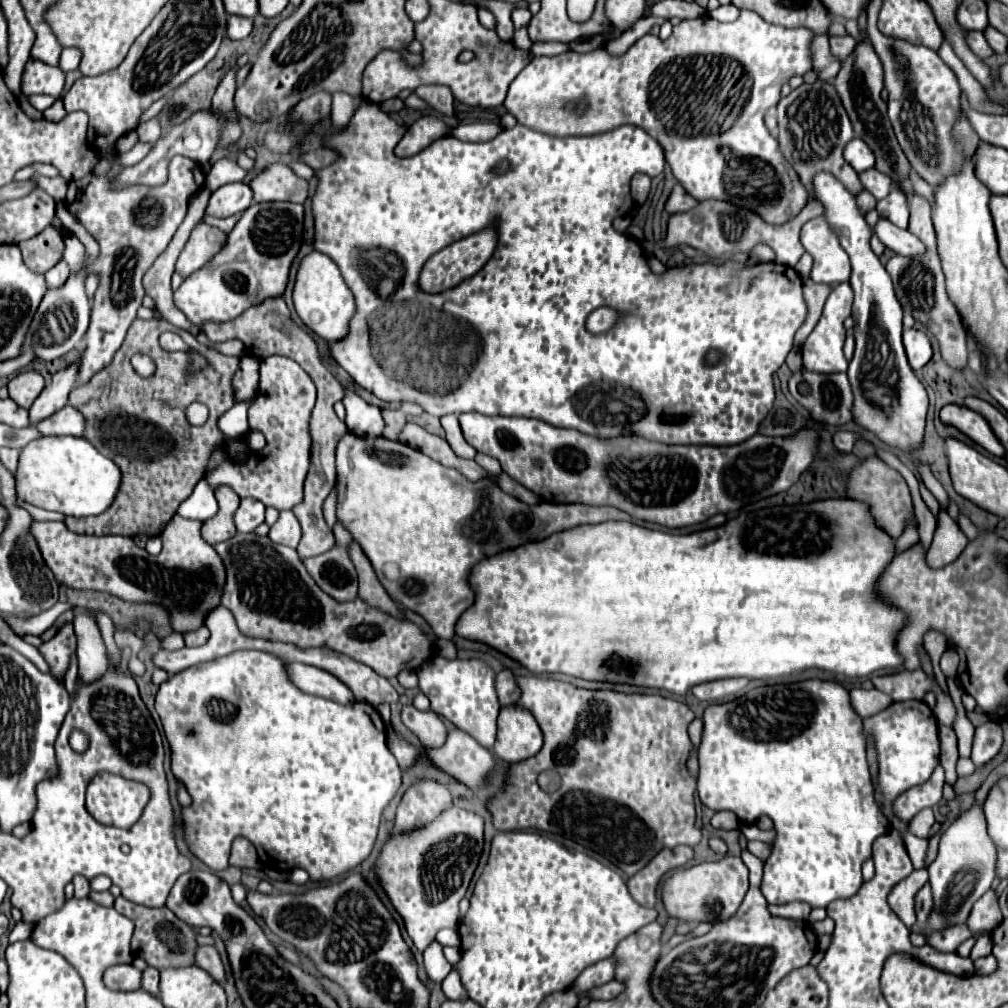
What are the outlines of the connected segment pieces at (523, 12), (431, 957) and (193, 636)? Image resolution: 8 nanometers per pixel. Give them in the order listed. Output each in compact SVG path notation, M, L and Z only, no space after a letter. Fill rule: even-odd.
M517 8L517 10L513 10L511 18L513 18L515 30L519 30L519 28L523 28L523 26L529 26L529 22L531 22L531 12L529 12L527 8Z
M433 942L425 952L423 952L423 964L425 972L433 982L443 982L445 976L451 972L451 964L443 956L443 946L439 942Z
M199 628L195 632L183 634L183 638L185 638L185 646L203 646L209 640L209 632L207 628Z

